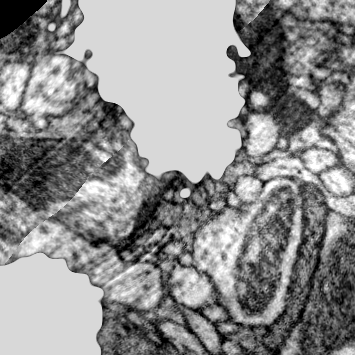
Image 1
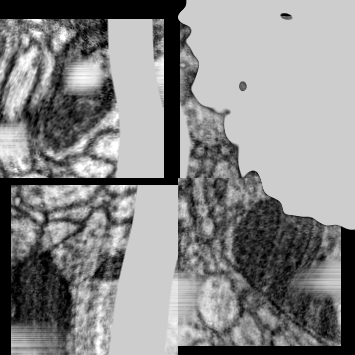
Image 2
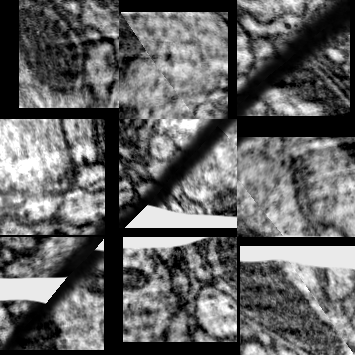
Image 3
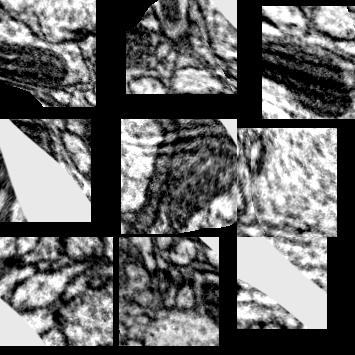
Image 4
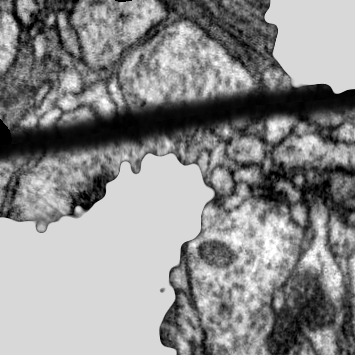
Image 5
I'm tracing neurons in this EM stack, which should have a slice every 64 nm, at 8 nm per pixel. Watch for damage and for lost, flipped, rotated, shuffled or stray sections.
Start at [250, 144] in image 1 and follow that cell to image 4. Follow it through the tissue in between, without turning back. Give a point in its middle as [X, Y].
[40, 290]

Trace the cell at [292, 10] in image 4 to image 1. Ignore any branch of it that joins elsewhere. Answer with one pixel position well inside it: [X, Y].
[12, 79]

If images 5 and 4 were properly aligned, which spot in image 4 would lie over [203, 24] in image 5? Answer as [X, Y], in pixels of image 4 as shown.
[153, 198]

